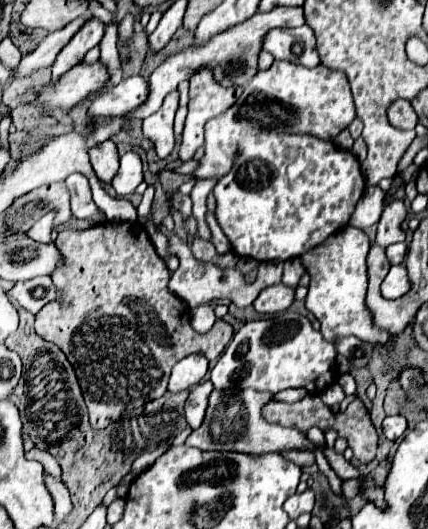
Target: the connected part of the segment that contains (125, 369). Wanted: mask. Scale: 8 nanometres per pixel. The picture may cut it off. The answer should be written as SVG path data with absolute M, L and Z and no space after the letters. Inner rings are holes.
M107 221L107 223L95 225L95 227L87 229L87 231L61 231L61 233L57 235L55 243L57 243L57 247L61 249L61 253L63 253L63 257L65 257L65 263L59 265L57 271L51 275L51 277L53 277L53 285L57 287L57 299L51 301L51 303L47 303L47 305L35 315L35 329L37 329L37 333L39 333L43 339L53 341L55 345L59 345L61 351L67 355L67 359L73 363L75 373L77 373L77 379L79 379L79 385L81 385L81 389L83 389L85 403L87 403L89 423L91 423L93 429L105 429L105 427L113 425L111 419L113 419L117 413L119 413L119 417L121 417L123 413L133 411L133 409L145 405L147 401L159 399L159 397L167 391L165 387L167 387L167 381L169 381L169 375L171 375L173 365L175 365L177 361L181 361L185 355L203 353L209 361L215 361L215 359L223 353L225 345L231 341L231 337L233 337L233 327L231 327L229 323L225 323L223 319L219 319L219 321L215 323L215 327L211 329L211 333L205 333L205 335L201 335L201 333L197 333L197 331L191 329L191 323L189 323L191 315L189 315L189 309L187 309L187 305L185 305L183 301L179 301L179 297L175 297L175 295L167 289L167 283L169 283L169 275L171 275L171 273L169 273L167 265L163 263L163 259L161 259L161 257L155 257L155 247L153 247L153 243L151 243L147 231L145 231L139 223L131 223L131 221L125 221L125 223L111 223L111 221Z

